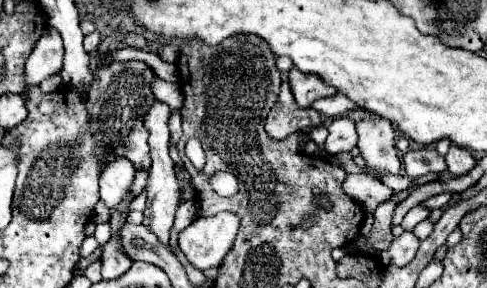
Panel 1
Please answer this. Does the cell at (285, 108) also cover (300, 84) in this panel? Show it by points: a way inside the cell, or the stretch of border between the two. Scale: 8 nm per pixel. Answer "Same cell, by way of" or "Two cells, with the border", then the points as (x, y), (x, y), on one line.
Two cells, with the border (286, 75), (290, 89), (292, 90), (294, 99), (296, 100), (298, 107), (310, 108)

